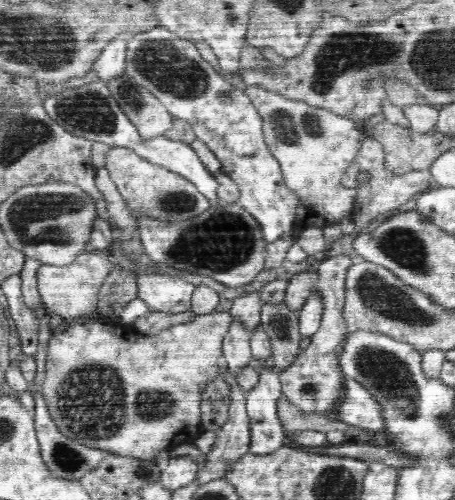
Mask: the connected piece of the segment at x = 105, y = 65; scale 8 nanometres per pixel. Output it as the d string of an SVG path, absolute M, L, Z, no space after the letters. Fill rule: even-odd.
M144 28L133 32L121 33L101 49L100 55L92 63L90 73L94 79L98 79L107 85L112 78L124 72L127 53L126 43L138 32L144 32Z

